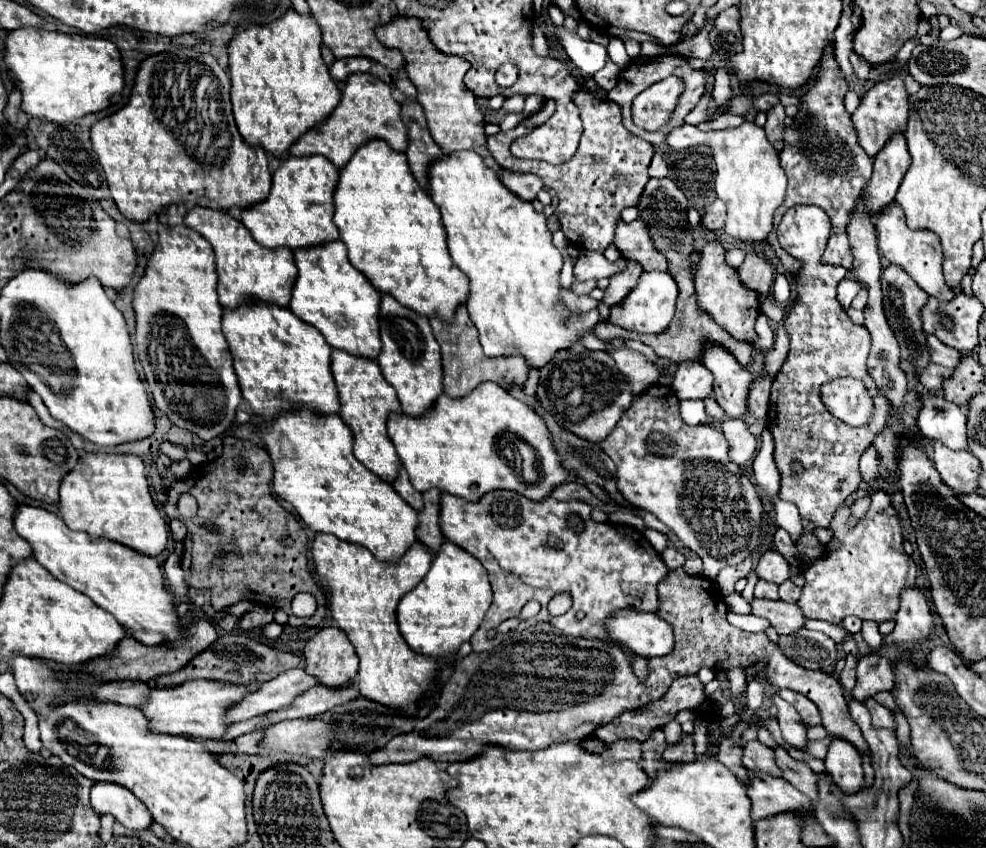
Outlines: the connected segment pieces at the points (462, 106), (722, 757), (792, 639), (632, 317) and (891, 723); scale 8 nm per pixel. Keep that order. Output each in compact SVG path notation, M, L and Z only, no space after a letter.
M397 16L393 18L387 26L377 26L377 38L383 46L401 50L405 58L405 68L409 74L409 80L417 88L417 102L423 106L425 116L427 116L427 126L433 136L433 140L441 146L443 154L453 154L459 150L475 150L483 162L495 172L501 172L501 166L493 160L485 146L485 116L479 110L473 92L469 92L463 84L465 72L471 68L469 62L465 62L459 56L447 56L443 52L437 52L435 46L431 44L427 32L423 30L421 22L417 18L403 18Z
M723 740L723 742L719 744L717 760L719 760L721 764L725 764L729 770L733 770L743 782L747 780L747 776L745 776L747 770L745 770L743 764L741 764L741 746L737 746L737 742L733 742L733 740Z
M797 630L789 636L781 636L779 648L789 660L809 670L827 670L839 658L837 644L829 636L811 630Z
M643 272L633 292L623 300L621 306L611 308L611 324L621 326L625 330L633 330L639 334L657 334L665 330L675 314L675 300L677 300L677 284L671 274L667 272Z
M867 700L865 706L869 708L869 712L873 716L873 726L875 728L889 728L889 730L897 728L893 714L885 706L881 706L877 700Z

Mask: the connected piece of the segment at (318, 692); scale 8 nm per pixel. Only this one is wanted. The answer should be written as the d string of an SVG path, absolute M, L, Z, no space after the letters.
M313 686L313 688L305 690L305 694L299 694L293 700L293 706L287 706L285 710L269 712L265 722L257 724L255 730L267 728L267 726L283 722L283 720L295 720L295 718L323 714L323 712L335 708L337 704L345 704L345 702L353 700L355 696L357 696L357 692L353 690L353 686L345 686L345 690L343 688L333 690L333 688L325 688L325 686Z

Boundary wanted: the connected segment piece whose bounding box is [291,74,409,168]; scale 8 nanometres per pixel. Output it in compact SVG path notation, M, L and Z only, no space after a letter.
M353 74L343 84L343 98L337 110L321 126L303 134L291 146L291 154L293 156L321 154L329 158L337 168L343 168L357 152L357 148L361 148L369 140L385 140L397 152L405 152L405 146L409 144L407 128L401 122L401 106L391 96L391 88L371 74Z

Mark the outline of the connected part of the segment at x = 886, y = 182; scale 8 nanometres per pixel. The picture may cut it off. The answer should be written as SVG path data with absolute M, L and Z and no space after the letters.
M895 134L873 162L873 176L863 192L871 216L881 214L897 194L905 168L911 164L903 134Z

